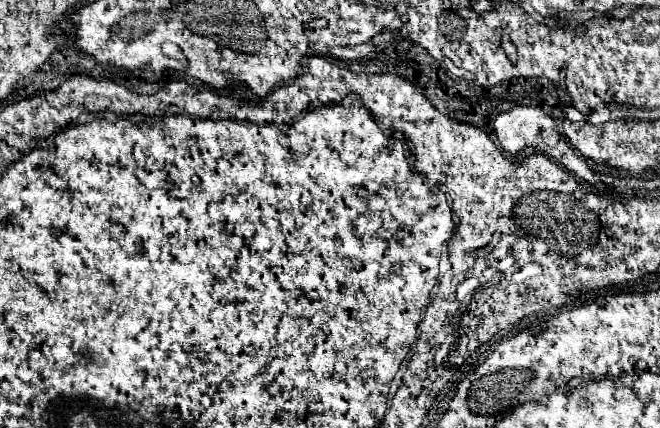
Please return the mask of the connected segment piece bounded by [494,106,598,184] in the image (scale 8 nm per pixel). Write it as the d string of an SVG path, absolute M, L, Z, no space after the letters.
M516 106L508 112L500 112L494 120L494 132L502 144L502 148L510 154L518 154L520 150L526 150L526 148L532 148L536 152L542 152L542 154L548 154L552 158L556 158L564 168L568 168L572 174L576 174L578 178L586 180L586 182L592 182L592 184L598 184L598 178L596 174L588 168L586 164L586 158L580 156L572 144L568 142L568 138L560 132L558 124L554 122L554 118L550 118L542 108L526 108L526 106Z

